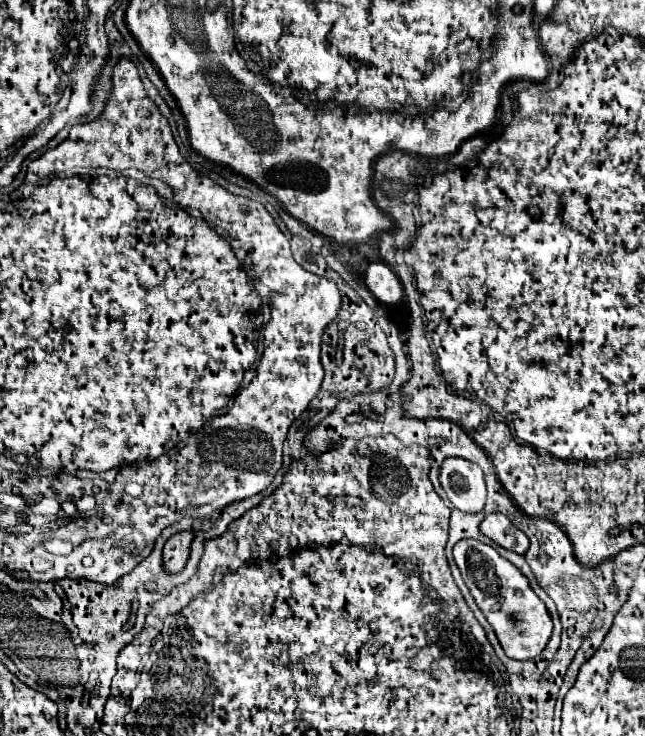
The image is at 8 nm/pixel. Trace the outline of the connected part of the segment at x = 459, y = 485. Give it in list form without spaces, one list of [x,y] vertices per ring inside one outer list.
[[[449,457],[441,467],[441,485],[449,501],[463,513],[481,513],[485,505],[483,471],[459,457]]]

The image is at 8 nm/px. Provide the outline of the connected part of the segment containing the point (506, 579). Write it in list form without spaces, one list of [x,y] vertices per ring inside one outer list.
[[[461,539],[453,547],[453,555],[471,595],[475,597],[479,609],[497,633],[505,655],[517,661],[537,657],[551,637],[553,623],[543,601],[529,587],[525,575],[507,559],[503,559],[491,545],[485,545],[475,539]]]

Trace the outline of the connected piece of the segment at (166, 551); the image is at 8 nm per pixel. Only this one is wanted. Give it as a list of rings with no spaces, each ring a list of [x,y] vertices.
[[[183,531],[173,535],[165,547],[163,547],[163,569],[165,573],[181,573],[187,565],[189,551],[191,551],[191,541],[193,541],[191,531]]]

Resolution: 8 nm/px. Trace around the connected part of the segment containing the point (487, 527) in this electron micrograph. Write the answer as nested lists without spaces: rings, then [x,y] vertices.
[[[501,513],[487,515],[481,523],[481,533],[487,535],[499,547],[515,551],[519,555],[525,555],[529,549],[529,537]]]

